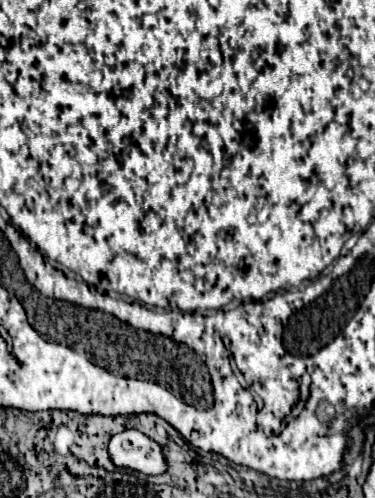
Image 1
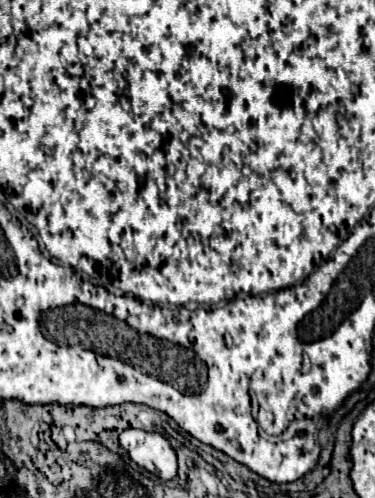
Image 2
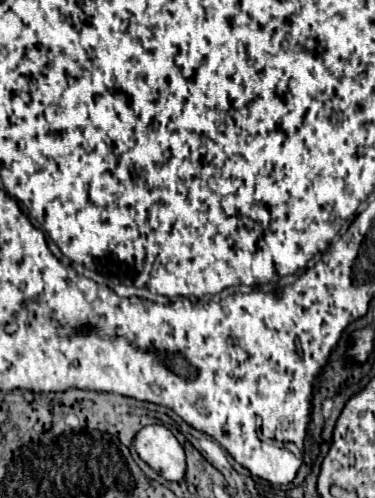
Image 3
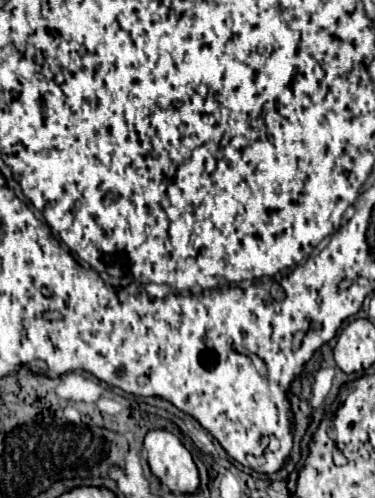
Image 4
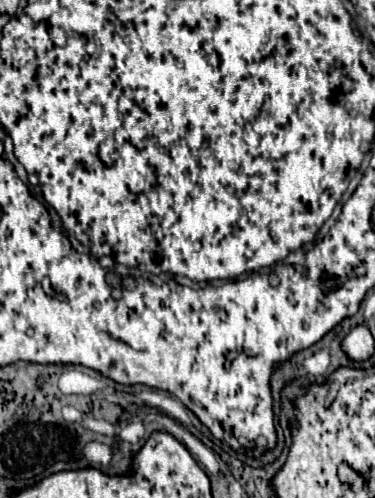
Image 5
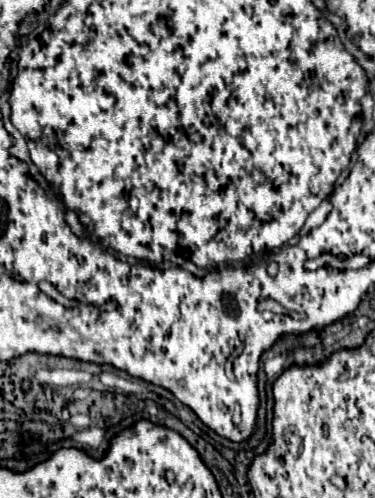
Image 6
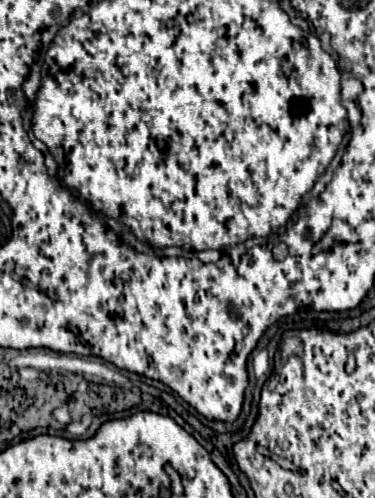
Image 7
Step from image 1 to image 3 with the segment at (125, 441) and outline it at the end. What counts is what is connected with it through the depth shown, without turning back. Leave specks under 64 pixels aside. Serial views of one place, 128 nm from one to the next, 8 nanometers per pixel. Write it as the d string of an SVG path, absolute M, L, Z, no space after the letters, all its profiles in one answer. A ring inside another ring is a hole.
M160 424L142 428L134 440L136 452L162 478L182 482L186 476L186 454L176 436Z

